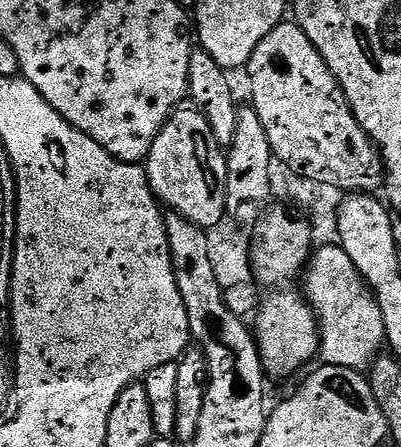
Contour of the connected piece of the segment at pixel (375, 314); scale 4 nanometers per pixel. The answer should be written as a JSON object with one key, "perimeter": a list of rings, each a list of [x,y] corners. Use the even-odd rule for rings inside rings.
{"perimeter":[[[331,242],[311,253],[302,283],[303,293],[318,319],[319,359],[328,365],[365,369],[385,345],[384,322],[362,276],[341,245]]]}

